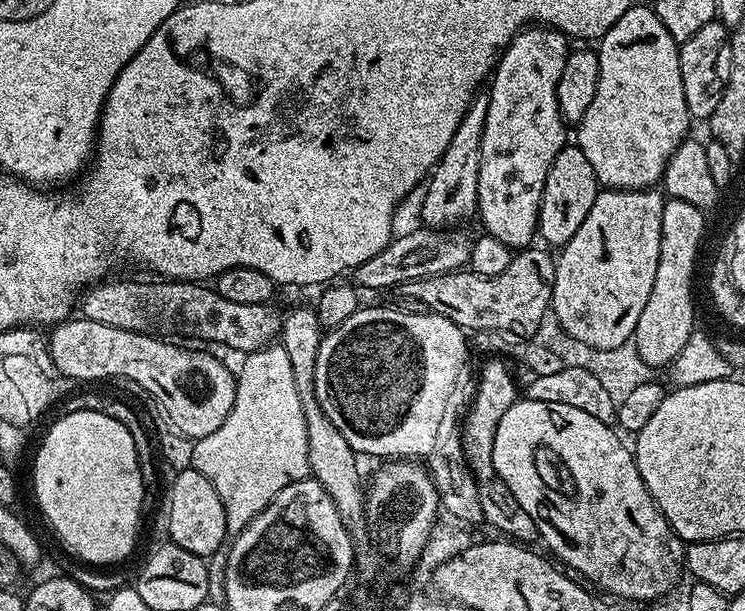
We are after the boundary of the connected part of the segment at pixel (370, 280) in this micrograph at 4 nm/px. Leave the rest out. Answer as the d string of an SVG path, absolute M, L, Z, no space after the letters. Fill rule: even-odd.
M419 226L413 232L397 235L374 258L362 262L362 266L351 269L350 276L355 287L360 288L392 288L434 274L459 272L467 265L473 241L464 232L445 234L443 231L427 226Z

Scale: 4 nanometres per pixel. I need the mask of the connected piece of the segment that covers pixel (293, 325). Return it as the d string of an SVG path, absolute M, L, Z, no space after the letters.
M315 307L296 308L289 316L287 313L283 317L278 343L289 355L290 366L294 366L294 382L298 385L298 398L302 398L302 410L306 418L311 475L330 494L330 498L340 509L340 517L349 529L357 530L356 528L364 524L364 512L366 516L366 494L360 490L360 468L356 465L358 454L350 446L350 442L346 442L346 438L342 438L338 430L334 430L334 422L326 418L314 390L314 370L318 362L321 339L322 329Z

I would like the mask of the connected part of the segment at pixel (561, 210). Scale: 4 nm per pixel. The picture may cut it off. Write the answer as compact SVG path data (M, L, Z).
M575 142L565 143L562 150L558 150L558 158L550 162L550 170L546 174L546 182L542 190L542 202L540 203L540 222L538 236L545 245L563 246L574 238L578 226L586 214L590 214L590 206L594 206L594 198L602 191L602 185L594 174L594 166L582 154L579 144Z

